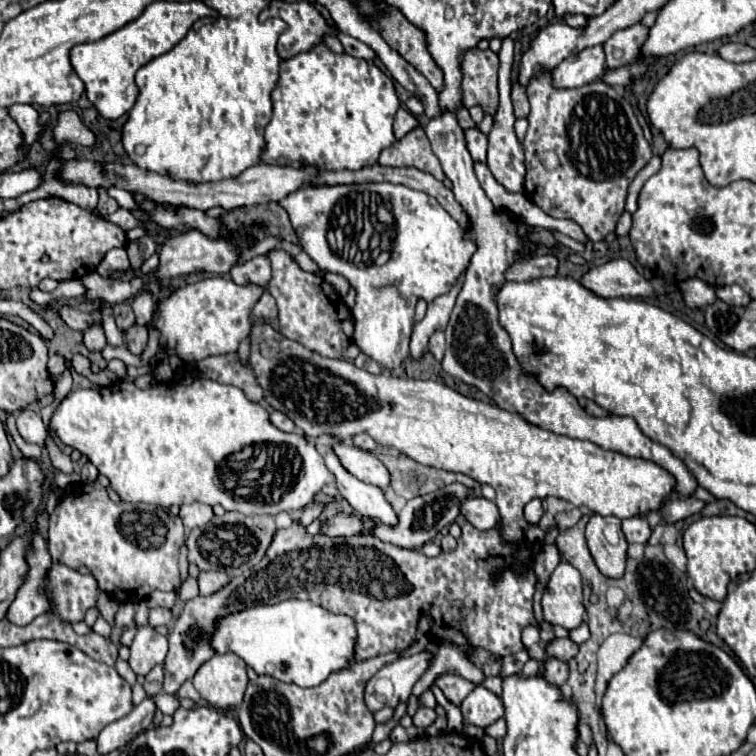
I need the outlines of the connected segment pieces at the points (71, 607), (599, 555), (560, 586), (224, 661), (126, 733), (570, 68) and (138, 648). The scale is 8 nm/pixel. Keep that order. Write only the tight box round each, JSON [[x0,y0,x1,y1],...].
[[48,563,98,621],[586,515,626,577],[542,561,584,629],[192,653,248,707],[96,697,156,755],[554,45,606,87],[130,627,168,677]]

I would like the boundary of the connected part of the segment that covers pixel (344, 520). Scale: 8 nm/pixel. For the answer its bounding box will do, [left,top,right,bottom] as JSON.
[320,511,378,537]

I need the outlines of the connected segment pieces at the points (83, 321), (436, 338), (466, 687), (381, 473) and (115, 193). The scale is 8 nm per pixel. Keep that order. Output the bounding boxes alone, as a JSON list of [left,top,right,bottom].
[[60,305,102,331],[428,331,444,361],[434,673,476,705],[332,443,390,491],[107,187,136,211]]

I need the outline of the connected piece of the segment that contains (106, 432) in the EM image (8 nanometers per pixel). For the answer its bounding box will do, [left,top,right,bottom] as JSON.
[52,379,334,515]

